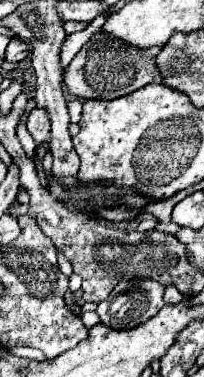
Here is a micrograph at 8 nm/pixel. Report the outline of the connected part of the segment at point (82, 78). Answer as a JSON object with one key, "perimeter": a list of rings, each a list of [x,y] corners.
{"perimeter":[[[98,32],[82,46],[82,50],[74,56],[70,66],[64,70],[64,82],[68,92],[78,98],[114,100],[146,84],[162,82],[162,78],[154,66],[154,58],[146,56],[144,50],[138,50],[136,46],[126,46],[124,42],[118,42],[118,38],[110,38]]]}

